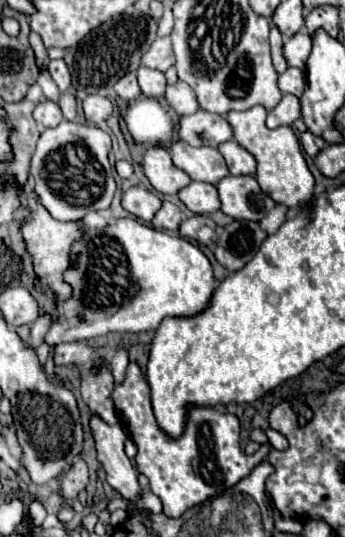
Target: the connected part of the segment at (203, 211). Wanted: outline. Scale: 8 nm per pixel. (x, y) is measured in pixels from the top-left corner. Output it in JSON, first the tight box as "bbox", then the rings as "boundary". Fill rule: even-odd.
{"bbox":[179,183,221,215],"boundary":[[[189,183],[187,187],[183,187],[179,191],[179,199],[193,211],[199,215],[209,215],[215,213],[221,203],[219,203],[219,195],[217,195],[217,187],[209,185],[209,183]]]}

